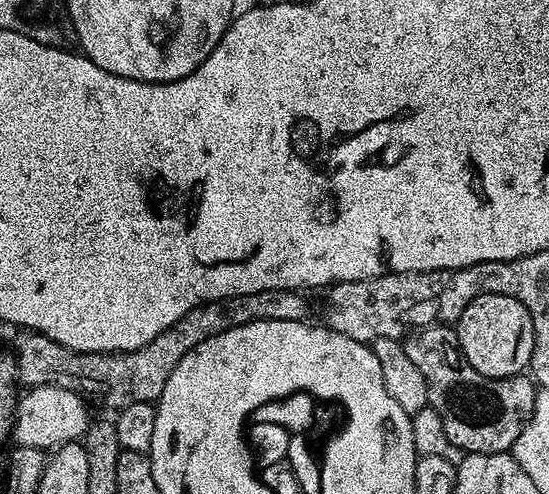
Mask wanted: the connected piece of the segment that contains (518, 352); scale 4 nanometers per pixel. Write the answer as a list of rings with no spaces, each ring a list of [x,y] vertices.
[[[487,293],[475,297],[457,319],[456,346],[461,356],[483,377],[506,379],[520,375],[533,356],[533,322],[531,313],[515,297],[503,293]]]

